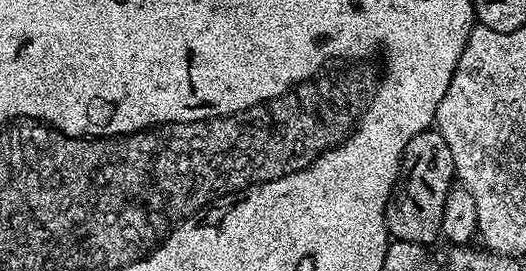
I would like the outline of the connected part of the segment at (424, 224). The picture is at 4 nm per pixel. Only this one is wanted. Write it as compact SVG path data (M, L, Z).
M435 130L415 134L415 138L407 142L407 150L403 150L397 184L385 207L385 225L390 237L403 242L432 245L432 240L441 236L443 205L453 187L453 159L447 142L443 142L443 134Z

